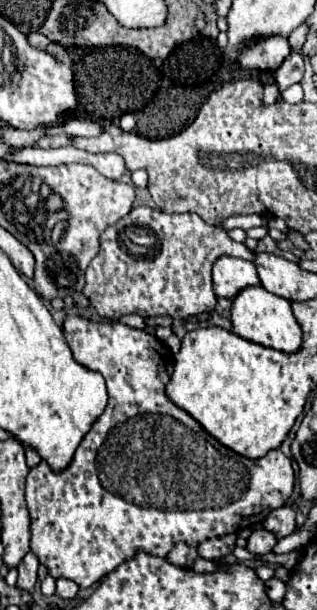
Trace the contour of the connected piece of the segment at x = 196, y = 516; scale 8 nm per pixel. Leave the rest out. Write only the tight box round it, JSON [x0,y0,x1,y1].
[26,316,294,588]

